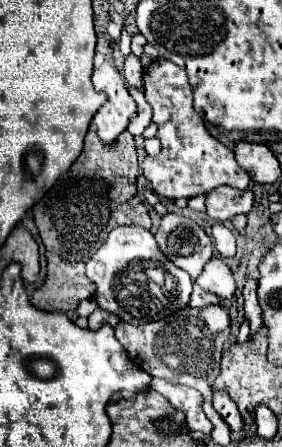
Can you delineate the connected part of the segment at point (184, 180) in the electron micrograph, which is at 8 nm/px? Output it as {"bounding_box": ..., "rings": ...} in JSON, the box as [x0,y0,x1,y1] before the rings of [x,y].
{"bounding_box":[143,59,251,199],"rings":[[[157,59],[143,71],[145,99],[153,109],[153,123],[157,123],[157,139],[161,141],[161,153],[157,157],[145,157],[143,175],[151,185],[151,191],[163,199],[205,195],[217,185],[231,185],[235,189],[247,189],[251,177],[233,157],[221,141],[213,139],[205,121],[193,111],[193,93],[183,69],[175,63]]]}

